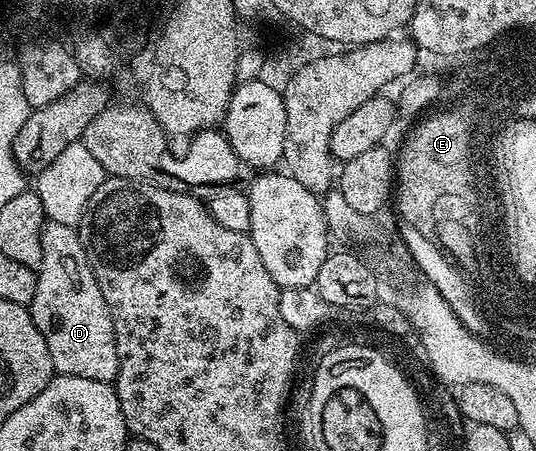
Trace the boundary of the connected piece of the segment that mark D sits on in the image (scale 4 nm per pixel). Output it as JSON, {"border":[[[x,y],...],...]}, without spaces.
{"border":[[[47,222],[42,231],[42,244],[44,261],[36,269],[36,297],[32,297],[28,306],[36,329],[40,329],[48,345],[55,372],[113,384],[118,377],[118,358],[112,313],[88,265],[77,230],[68,225]]]}

